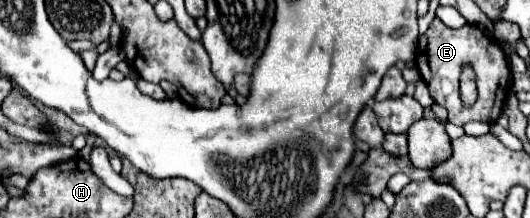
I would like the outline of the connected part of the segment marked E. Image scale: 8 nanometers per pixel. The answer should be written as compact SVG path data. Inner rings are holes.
M434 19L424 33L424 49L418 49L416 53L416 69L420 71L420 77L426 81L432 99L448 109L448 121L454 125L464 125L468 121L484 121L494 123L498 115L504 109L506 93L510 87L510 69L506 63L506 53L500 49L500 45L486 33L480 33L472 25L464 25L460 29L446 27L440 19ZM464 65L474 67L476 81L478 81L478 101L472 107L466 107L460 101L458 91L458 77Z

